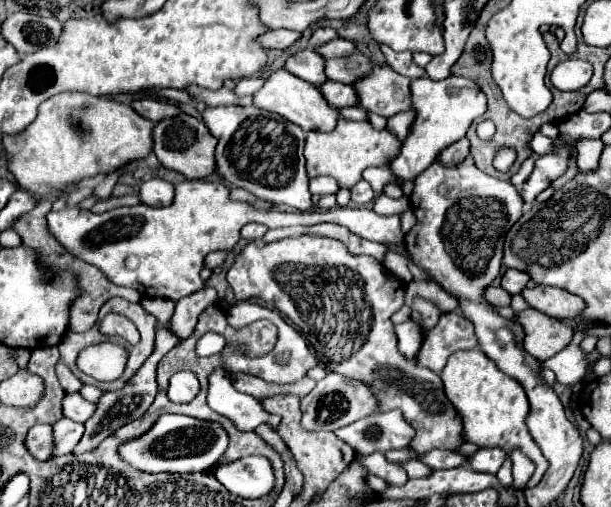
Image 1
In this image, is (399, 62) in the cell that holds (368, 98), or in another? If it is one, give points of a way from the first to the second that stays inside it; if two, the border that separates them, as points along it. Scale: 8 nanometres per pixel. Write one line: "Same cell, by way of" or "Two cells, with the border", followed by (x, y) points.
Two cells, with the border (387, 65), (391, 67), (391, 69), (393, 69), (395, 73), (408, 77), (410, 80), (412, 80)

